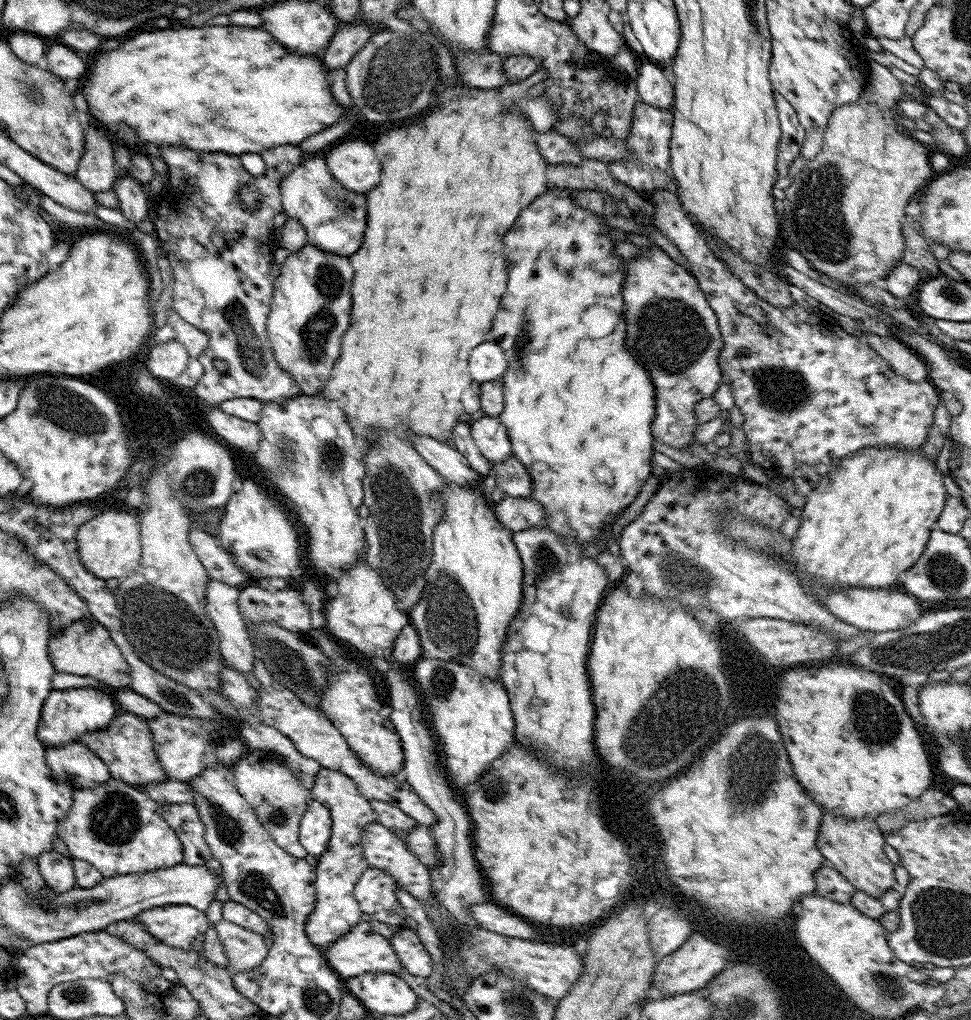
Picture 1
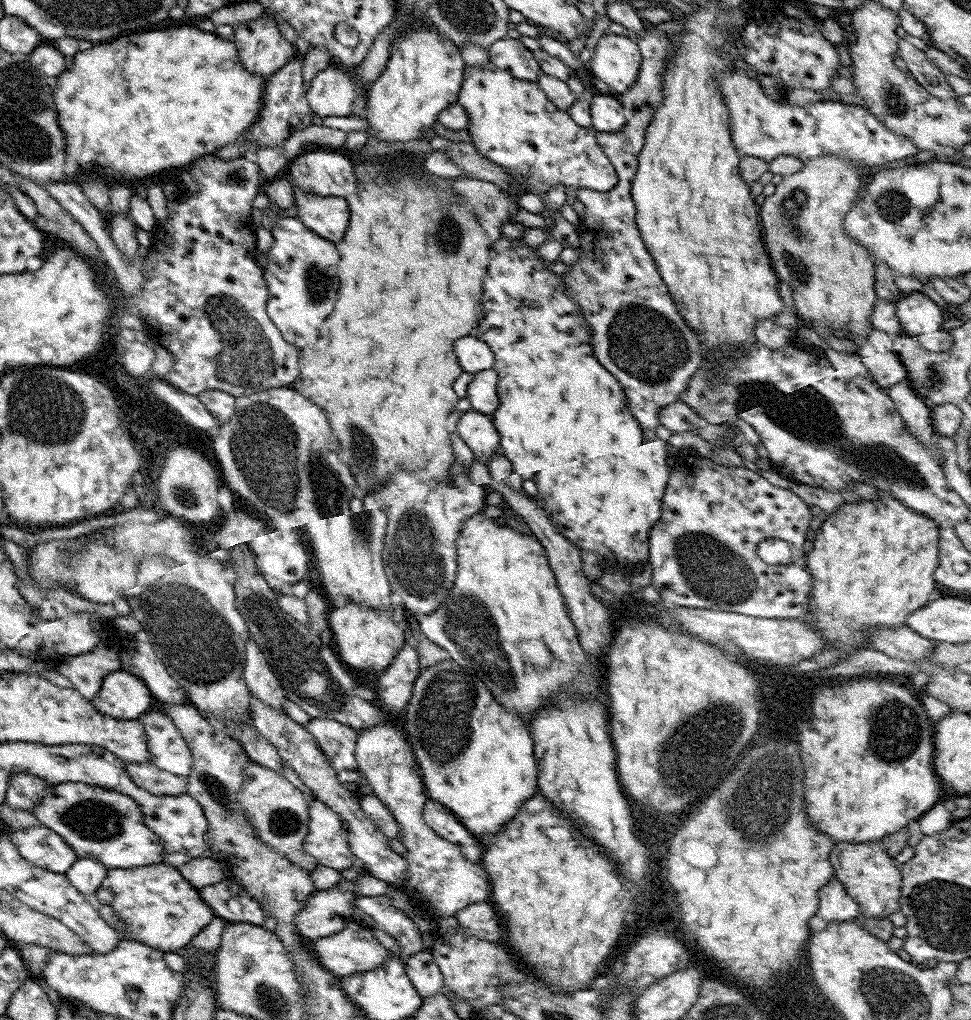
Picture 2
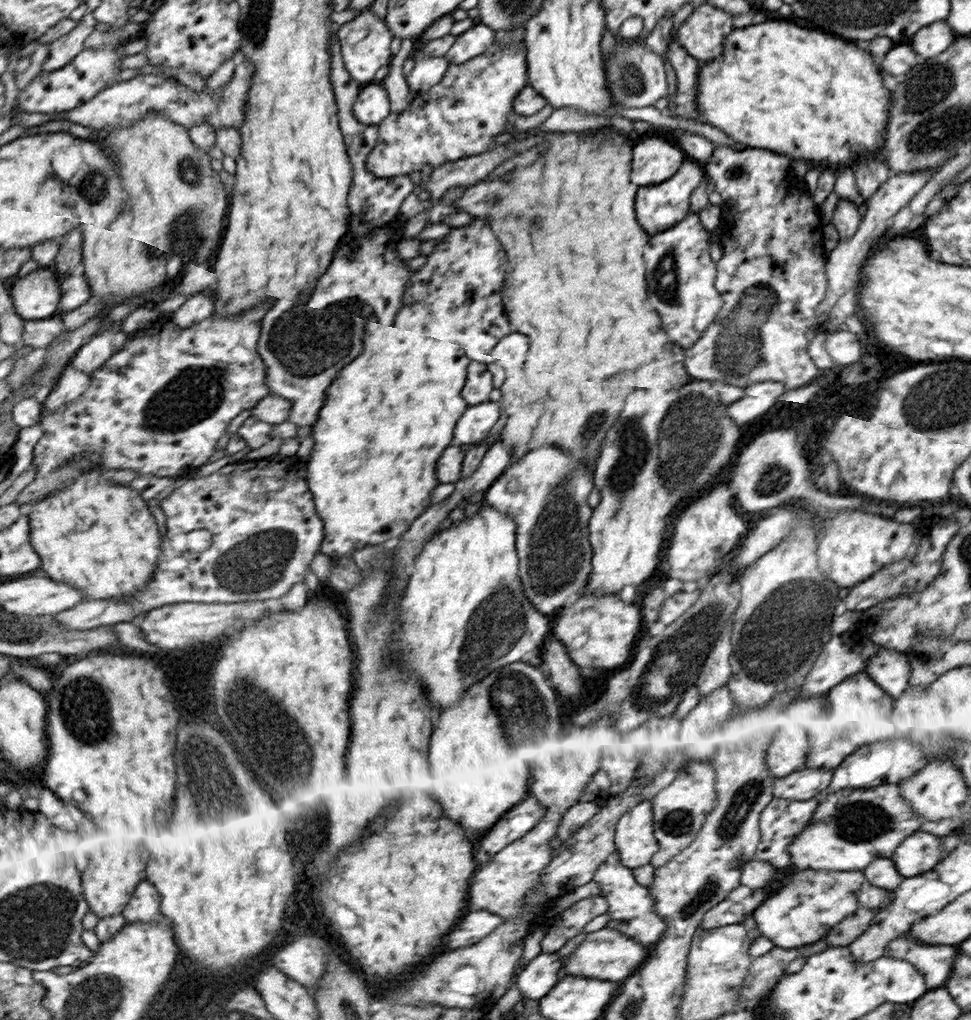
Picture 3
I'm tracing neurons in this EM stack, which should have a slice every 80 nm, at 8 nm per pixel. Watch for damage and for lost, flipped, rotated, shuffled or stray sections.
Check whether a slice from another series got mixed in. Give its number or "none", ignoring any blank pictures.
none

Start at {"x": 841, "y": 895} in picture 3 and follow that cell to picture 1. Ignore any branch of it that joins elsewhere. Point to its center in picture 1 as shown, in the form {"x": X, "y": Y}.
{"x": 184, "y": 927}

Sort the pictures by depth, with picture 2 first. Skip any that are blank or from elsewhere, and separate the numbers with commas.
2, 3, 1

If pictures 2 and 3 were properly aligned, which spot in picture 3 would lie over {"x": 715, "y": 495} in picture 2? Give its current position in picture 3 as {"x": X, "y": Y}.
{"x": 260, "y": 491}

